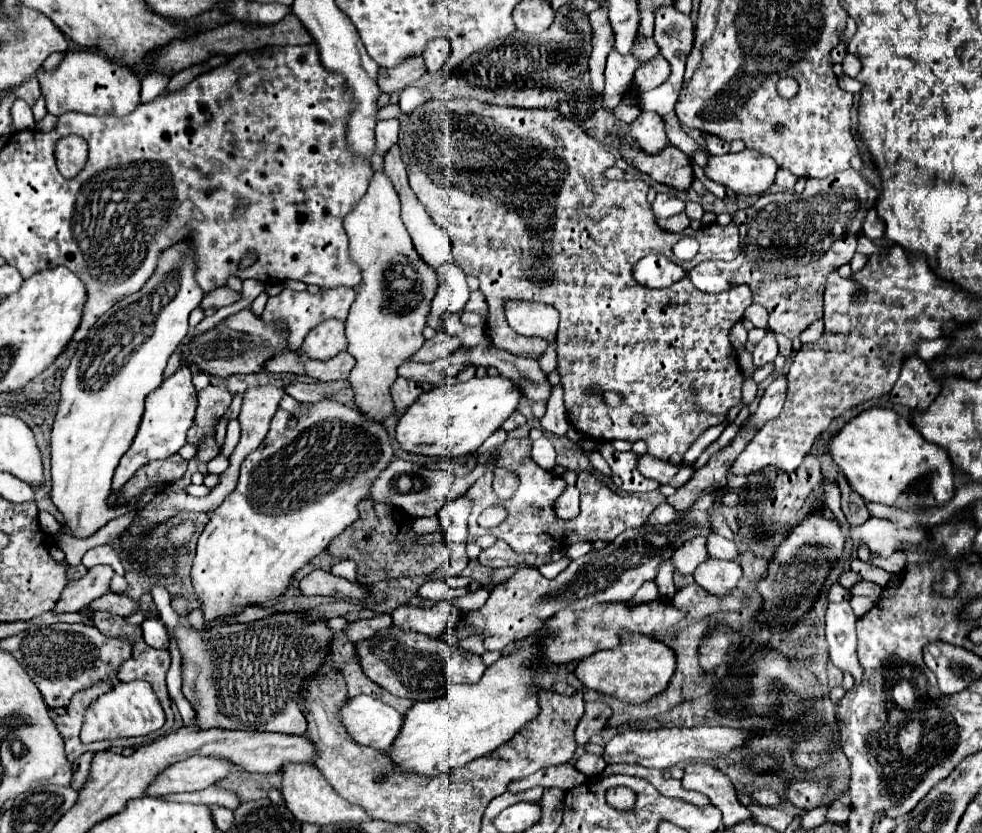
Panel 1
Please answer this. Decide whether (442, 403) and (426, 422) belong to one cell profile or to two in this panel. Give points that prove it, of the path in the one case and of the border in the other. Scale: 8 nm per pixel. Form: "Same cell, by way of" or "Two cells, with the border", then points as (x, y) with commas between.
Same cell, by way of (433, 425)

